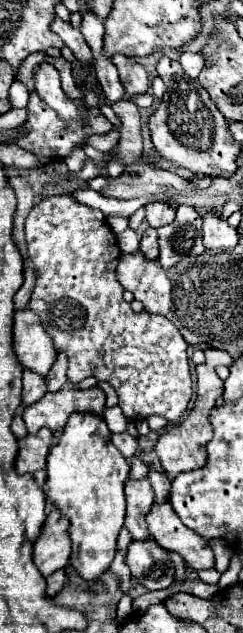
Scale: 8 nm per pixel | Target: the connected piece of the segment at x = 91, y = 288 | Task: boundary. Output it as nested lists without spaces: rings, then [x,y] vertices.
[[[74,194],[50,196],[50,198],[38,202],[32,208],[32,212],[28,214],[28,218],[26,218],[26,242],[28,242],[28,254],[30,254],[30,260],[34,264],[34,272],[36,272],[36,284],[34,284],[34,292],[32,292],[32,298],[28,302],[28,308],[40,316],[40,322],[42,322],[46,334],[52,338],[52,342],[58,344],[58,346],[64,346],[64,348],[58,348],[58,350],[68,356],[68,374],[66,374],[68,382],[78,384],[80,380],[84,380],[88,376],[94,376],[100,382],[108,382],[118,392],[118,406],[122,408],[124,416],[130,422],[140,422],[140,420],[146,420],[148,416],[164,416],[168,422],[176,422],[184,414],[184,410],[188,408],[188,402],[192,398],[192,378],[190,378],[190,366],[188,366],[188,356],[186,356],[186,346],[188,344],[170,320],[166,320],[164,316],[148,314],[148,312],[136,314],[136,312],[132,312],[130,304],[122,300],[122,286],[116,278],[116,264],[120,260],[120,248],[118,248],[116,236],[112,234],[112,230],[108,230],[106,216],[96,208],[80,204],[74,198]]]

